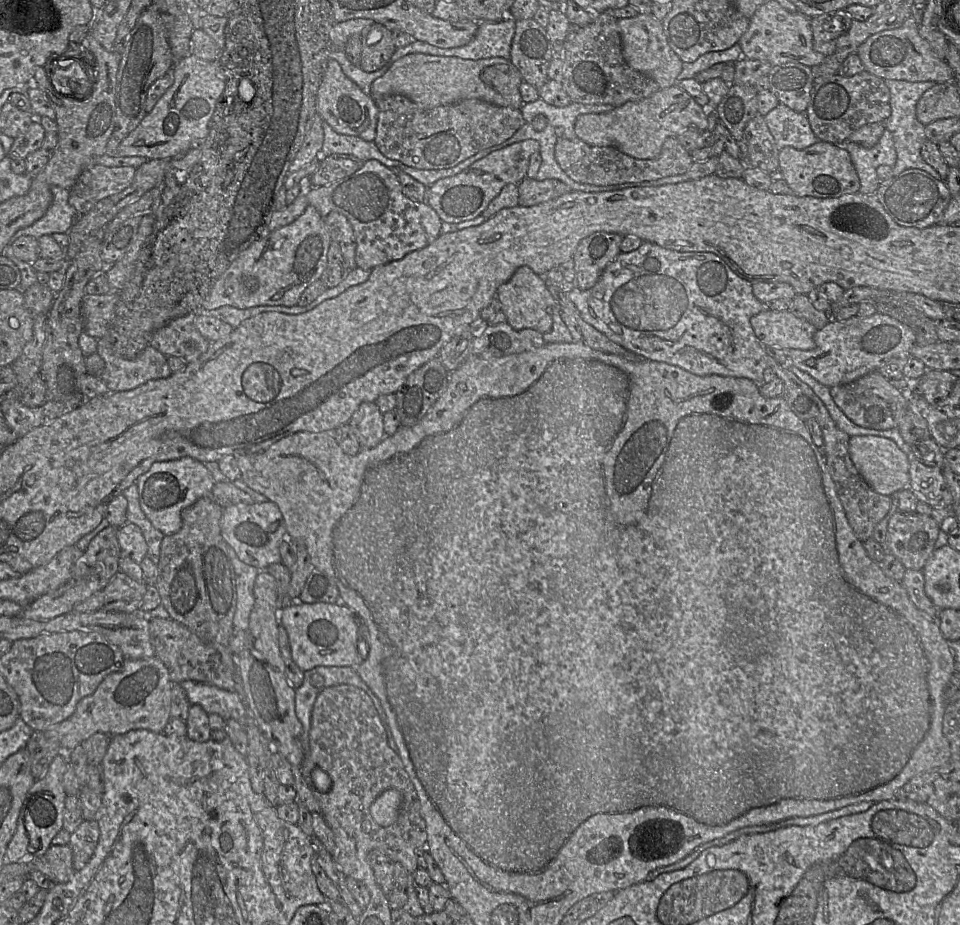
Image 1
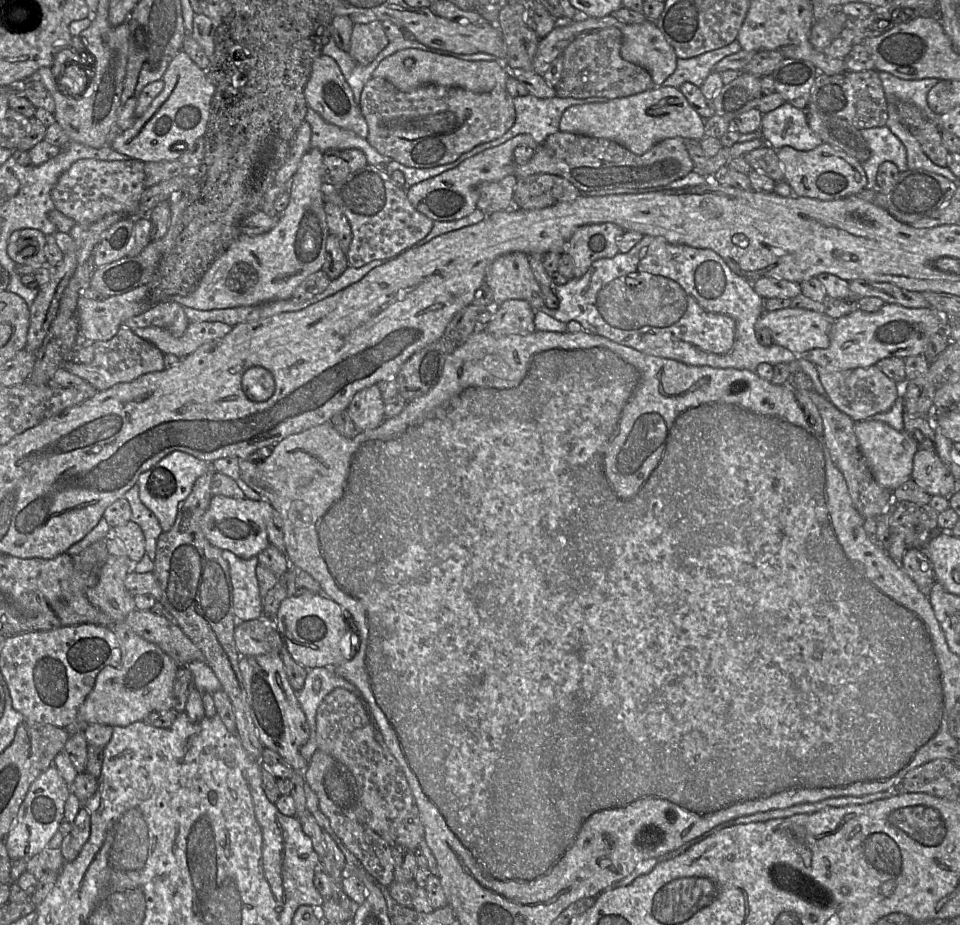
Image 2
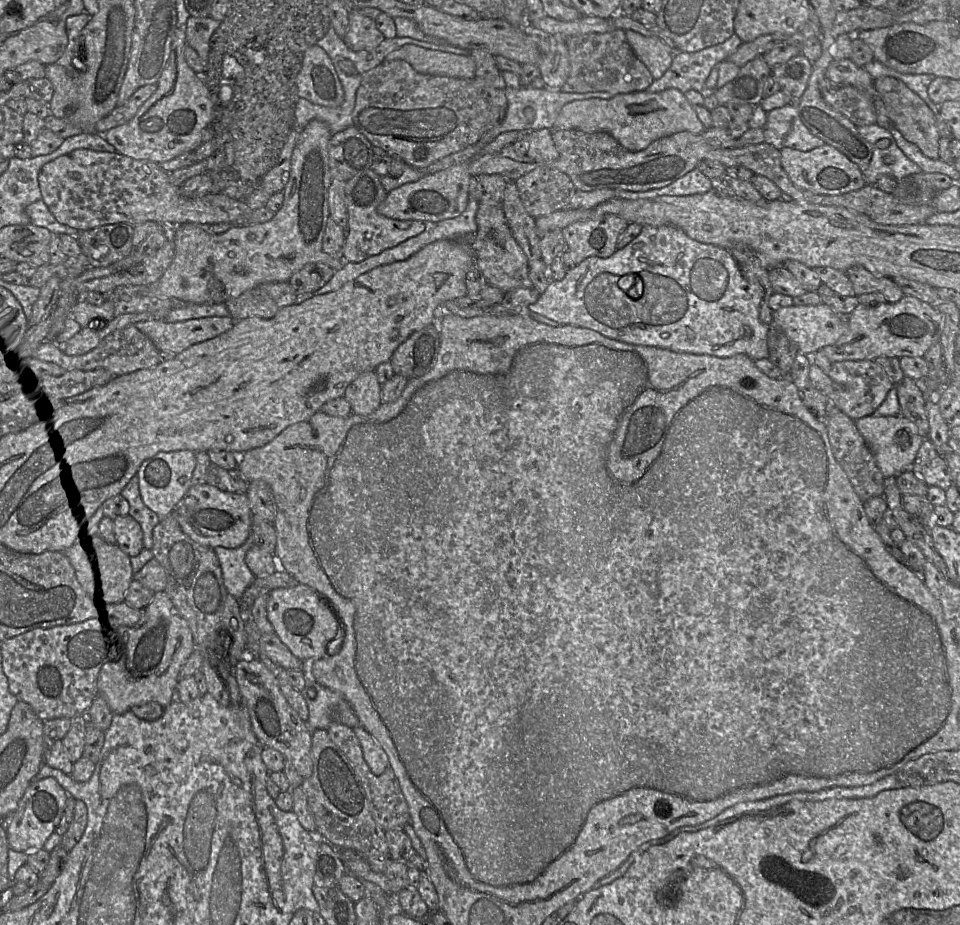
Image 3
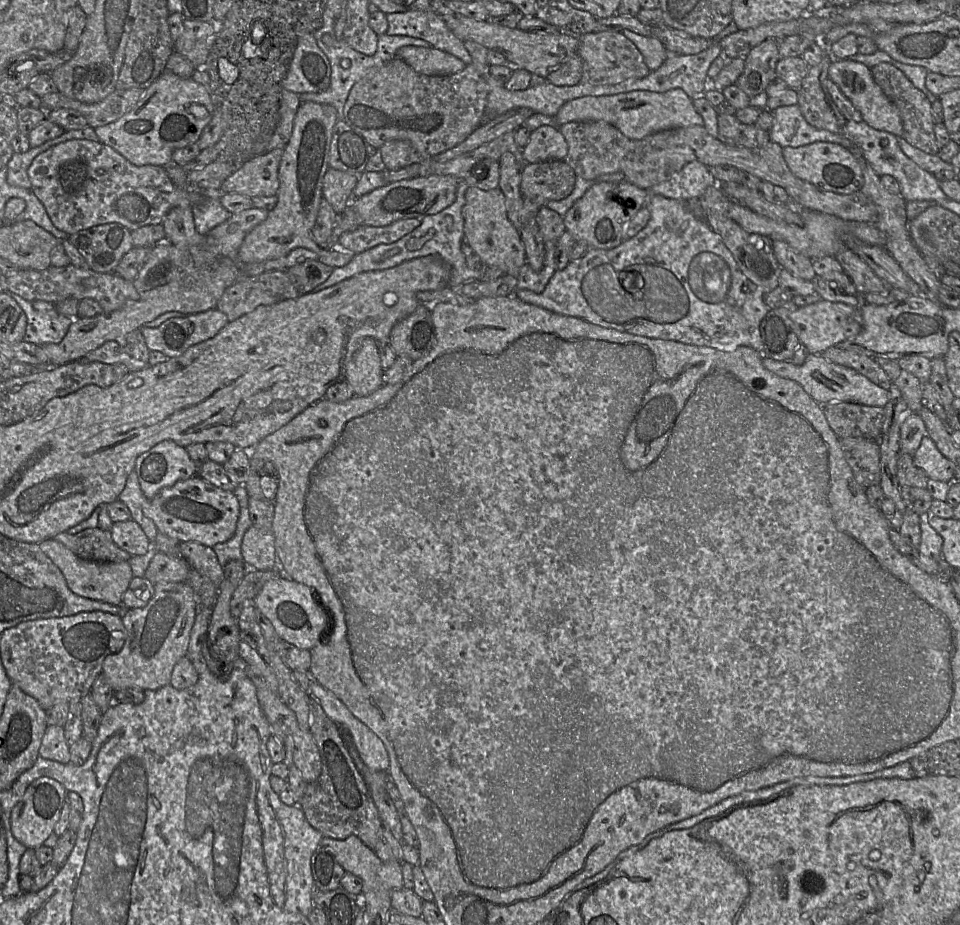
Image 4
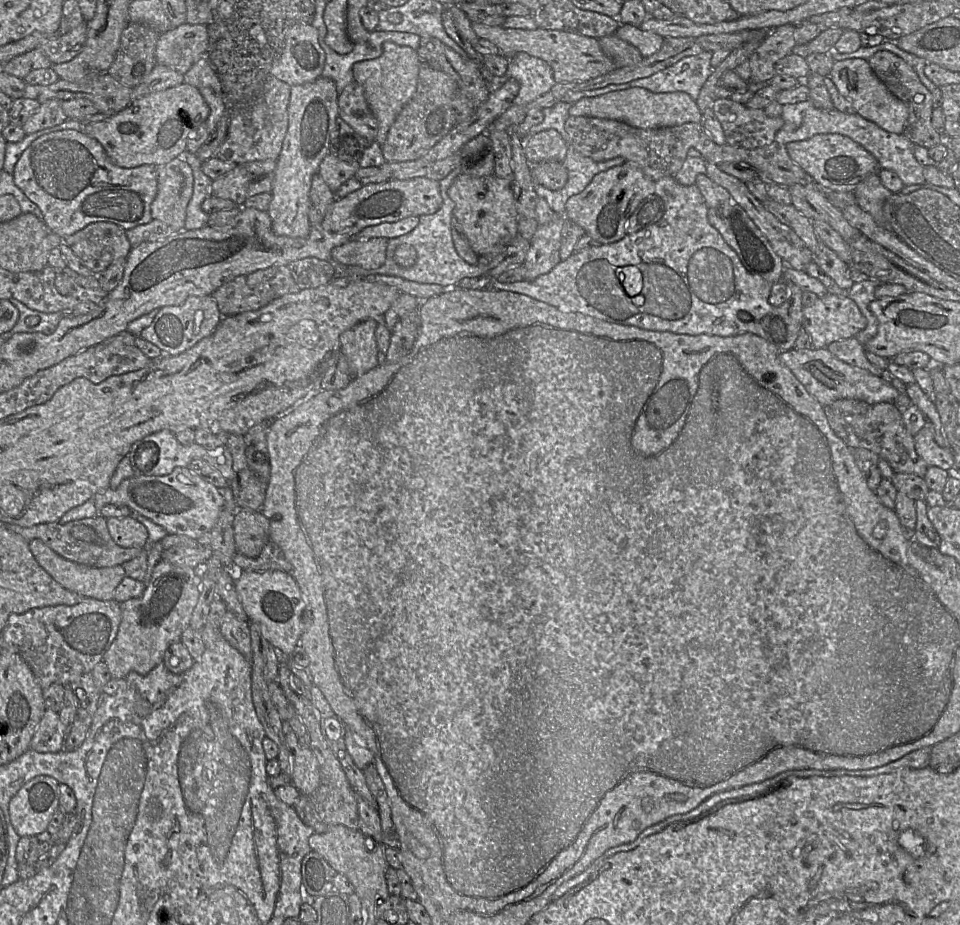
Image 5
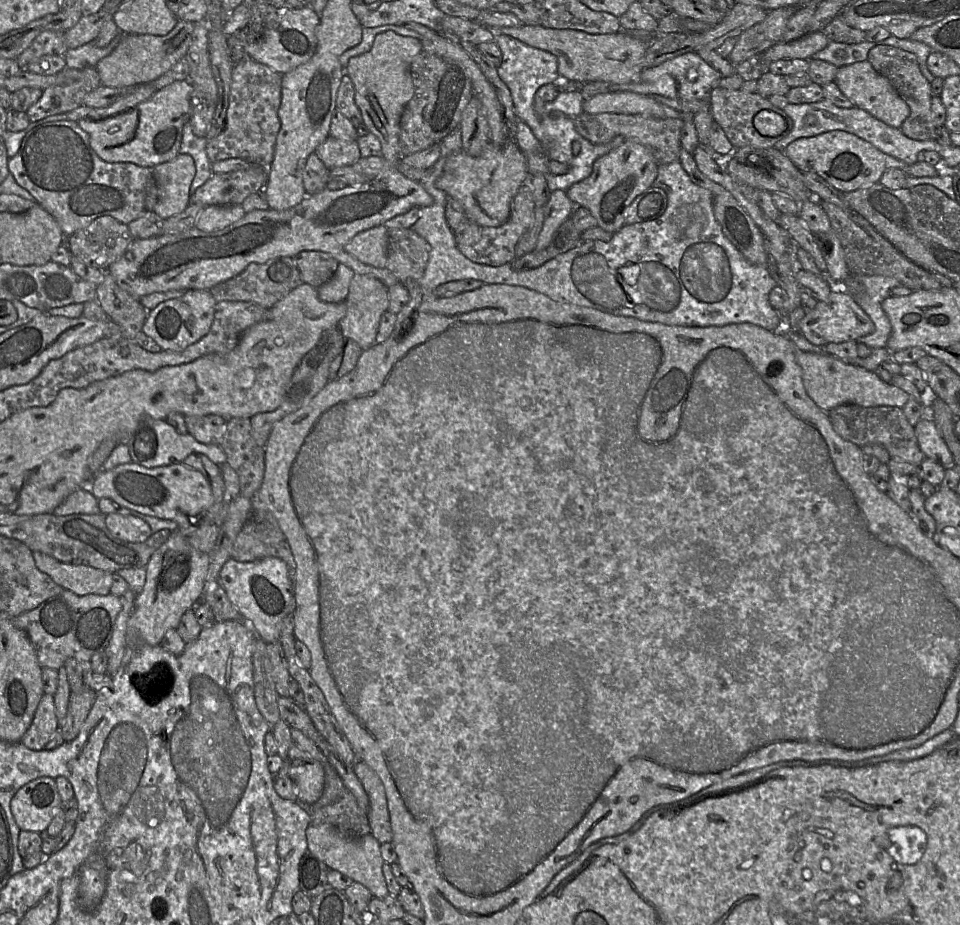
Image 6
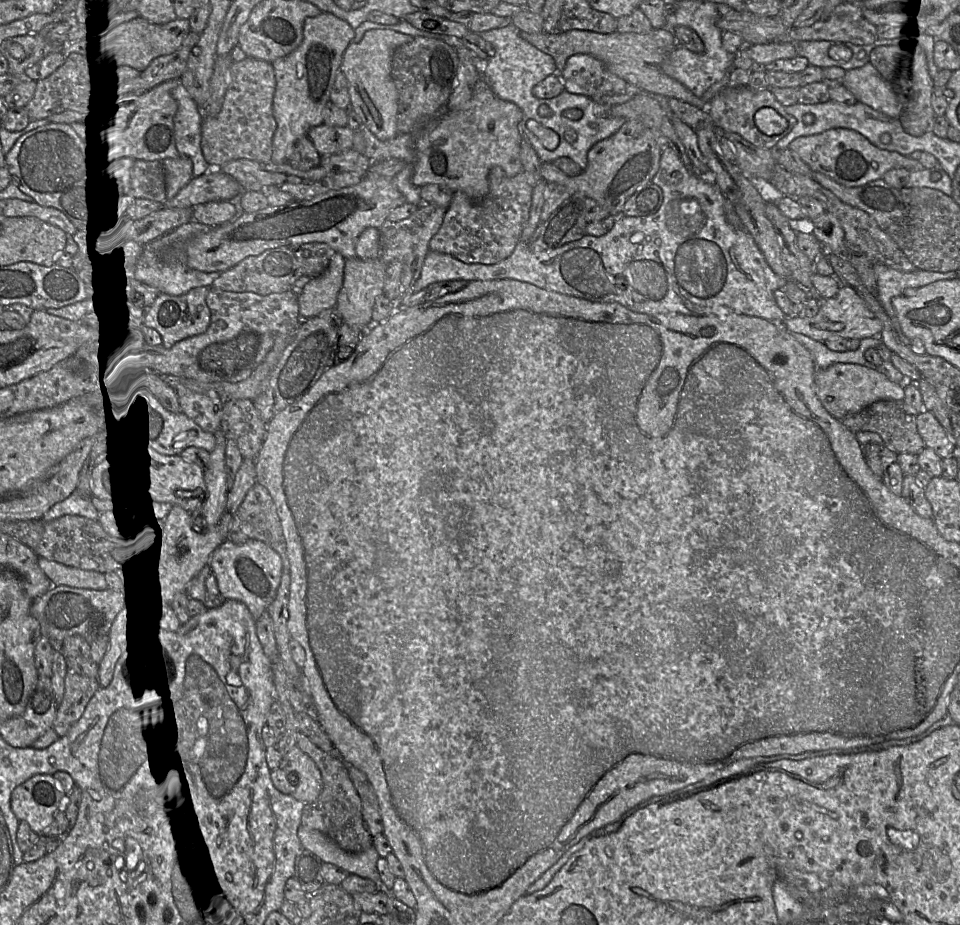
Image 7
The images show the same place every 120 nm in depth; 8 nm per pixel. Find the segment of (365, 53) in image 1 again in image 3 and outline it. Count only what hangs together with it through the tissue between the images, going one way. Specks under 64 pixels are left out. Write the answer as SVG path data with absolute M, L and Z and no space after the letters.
M350 9L348 30L343 37L345 45L352 51L371 51L385 39L375 20L364 16L360 9Z

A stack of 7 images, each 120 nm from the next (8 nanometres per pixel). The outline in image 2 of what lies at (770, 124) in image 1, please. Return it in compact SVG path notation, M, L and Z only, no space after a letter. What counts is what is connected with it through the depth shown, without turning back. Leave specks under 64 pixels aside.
M787 102L762 115L761 138L776 151L783 146L808 151L823 143L809 127L806 110Z

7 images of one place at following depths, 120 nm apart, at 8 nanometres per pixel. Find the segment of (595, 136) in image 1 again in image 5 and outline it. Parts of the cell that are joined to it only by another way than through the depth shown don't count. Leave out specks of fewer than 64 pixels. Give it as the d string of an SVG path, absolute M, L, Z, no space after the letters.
M639 87L614 91L598 97L582 98L571 105L569 115L617 120L641 129L671 127L688 122L702 123L702 113L696 100L687 93L653 93Z

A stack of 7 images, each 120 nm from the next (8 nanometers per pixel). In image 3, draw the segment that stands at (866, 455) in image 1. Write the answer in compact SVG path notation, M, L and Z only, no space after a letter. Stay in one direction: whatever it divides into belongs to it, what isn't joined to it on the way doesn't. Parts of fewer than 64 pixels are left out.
M902 414L896 416L865 416L855 420L856 427L870 451L884 478L894 476L911 469L916 453L923 442L917 426Z

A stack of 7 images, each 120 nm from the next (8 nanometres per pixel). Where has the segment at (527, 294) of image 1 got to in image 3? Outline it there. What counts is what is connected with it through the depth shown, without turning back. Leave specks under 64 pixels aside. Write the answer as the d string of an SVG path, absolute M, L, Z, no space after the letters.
M479 203L476 223L477 231L471 238L471 248L475 263L488 284L499 288L505 294L515 288L532 288L528 258L511 233L502 205Z

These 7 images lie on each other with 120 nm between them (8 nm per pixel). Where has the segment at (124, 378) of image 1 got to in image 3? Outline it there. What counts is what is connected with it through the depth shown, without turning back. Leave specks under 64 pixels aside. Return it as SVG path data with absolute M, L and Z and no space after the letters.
M135 325L116 330L106 336L94 350L81 356L68 356L62 352L55 342L47 342L41 345L28 360L54 363L64 370L90 371L104 368L110 371L114 377L130 374L138 370L149 369L159 364L159 350L154 343Z

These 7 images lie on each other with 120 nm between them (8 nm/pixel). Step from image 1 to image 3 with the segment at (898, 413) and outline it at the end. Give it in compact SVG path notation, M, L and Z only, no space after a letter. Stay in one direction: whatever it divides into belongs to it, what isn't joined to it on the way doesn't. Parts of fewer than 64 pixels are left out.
M821 351L811 356L816 364L835 383L835 389L827 395L831 405L853 420L872 415L885 400L894 384L884 369L874 360L831 361Z

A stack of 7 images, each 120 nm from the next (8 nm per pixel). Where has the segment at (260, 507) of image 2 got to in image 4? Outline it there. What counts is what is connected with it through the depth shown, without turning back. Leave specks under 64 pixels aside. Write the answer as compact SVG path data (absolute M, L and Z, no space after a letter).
M199 475L180 480L173 486L161 489L154 498L148 499L143 509L144 514L153 520L159 532L180 542L195 541L209 547L232 538L236 530L239 511L239 501L234 491L223 490L204 480Z

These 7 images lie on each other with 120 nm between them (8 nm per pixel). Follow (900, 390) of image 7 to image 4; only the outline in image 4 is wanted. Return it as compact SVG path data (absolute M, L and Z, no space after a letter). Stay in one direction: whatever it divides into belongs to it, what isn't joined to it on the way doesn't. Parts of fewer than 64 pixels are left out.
M809 354L805 362L799 366L791 361L777 361L769 357L763 357L762 363L768 371L800 384L804 391L820 405L843 401L884 407L890 399L888 390L874 384L852 368L826 360L821 354Z

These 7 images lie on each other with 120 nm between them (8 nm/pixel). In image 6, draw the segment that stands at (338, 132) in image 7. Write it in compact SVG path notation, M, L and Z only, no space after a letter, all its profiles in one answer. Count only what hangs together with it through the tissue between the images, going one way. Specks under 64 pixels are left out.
M328 136L315 152L329 170L335 167L352 166L361 157L357 140L343 141L331 136Z

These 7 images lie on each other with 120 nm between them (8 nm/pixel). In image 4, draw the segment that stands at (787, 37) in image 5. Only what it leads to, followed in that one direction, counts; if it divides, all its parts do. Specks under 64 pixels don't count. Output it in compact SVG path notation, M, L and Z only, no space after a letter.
M766 39L745 57L744 70L735 84L749 98L764 92L768 83L776 76L776 64L780 59L778 47L778 40Z

